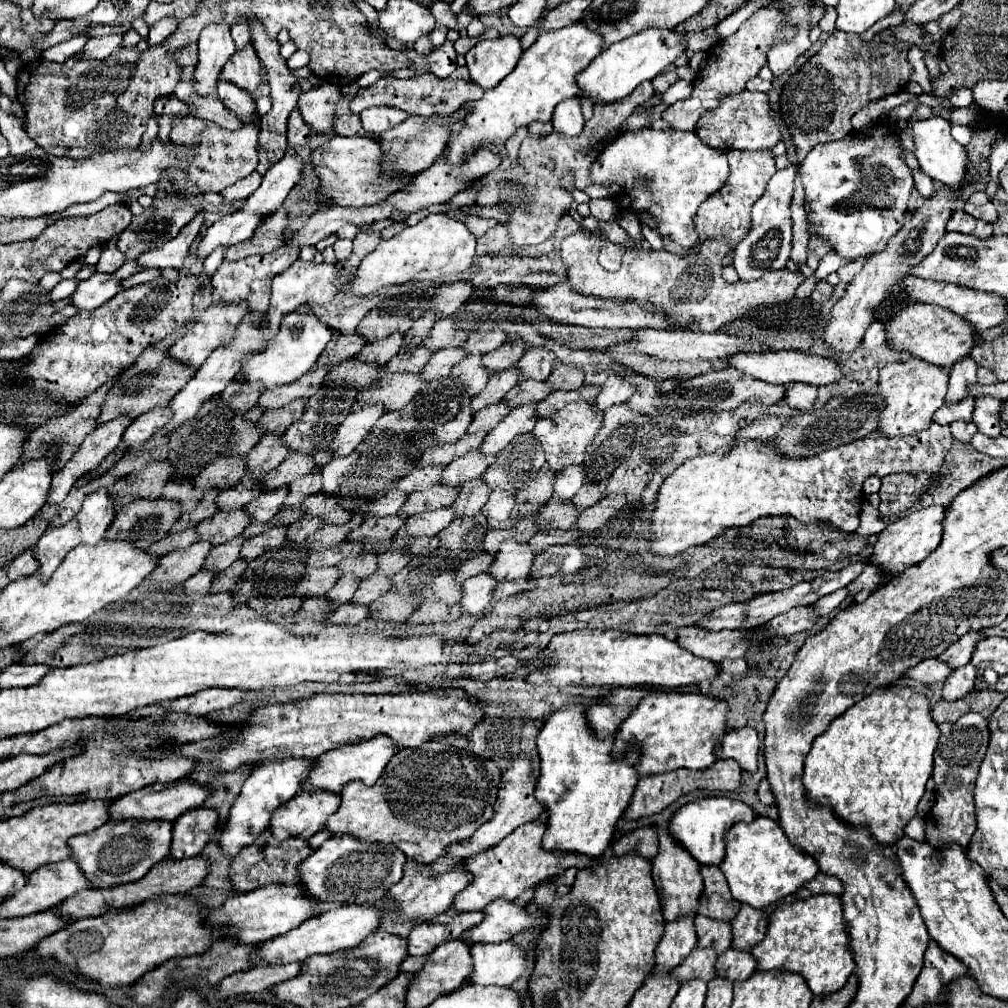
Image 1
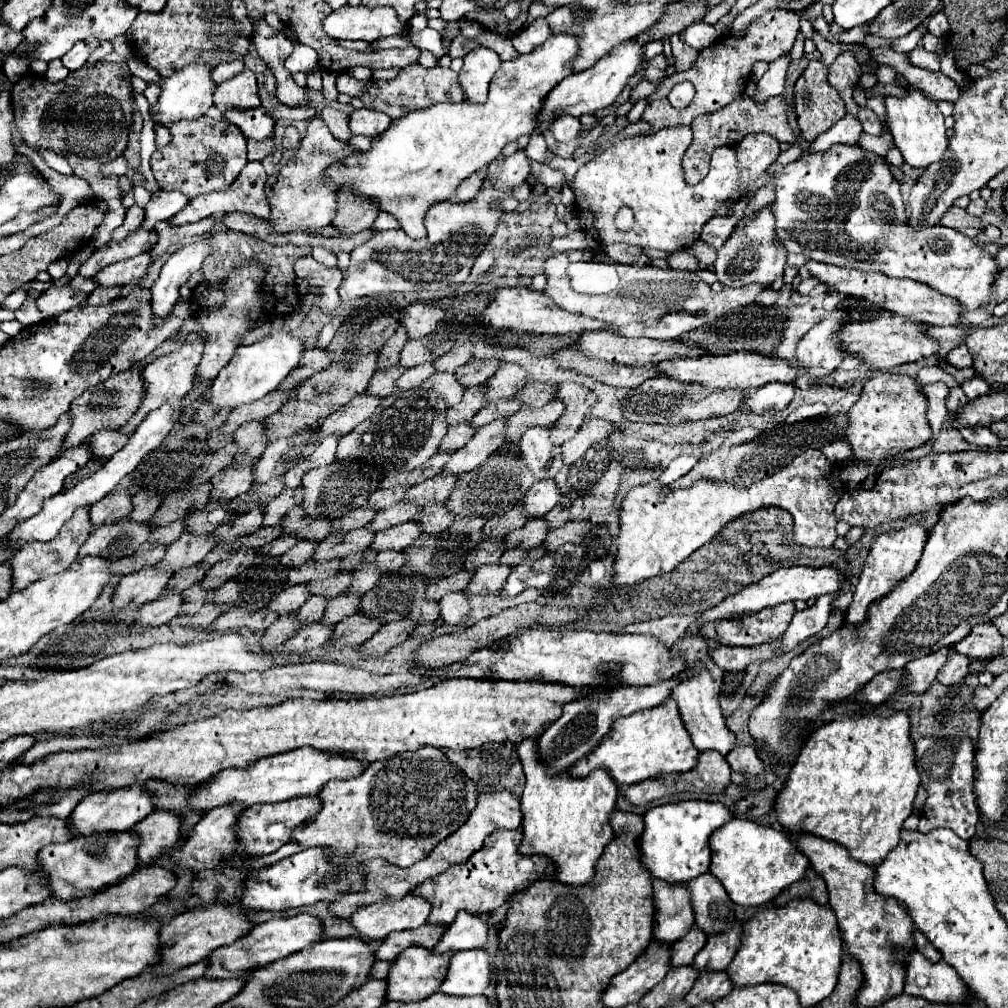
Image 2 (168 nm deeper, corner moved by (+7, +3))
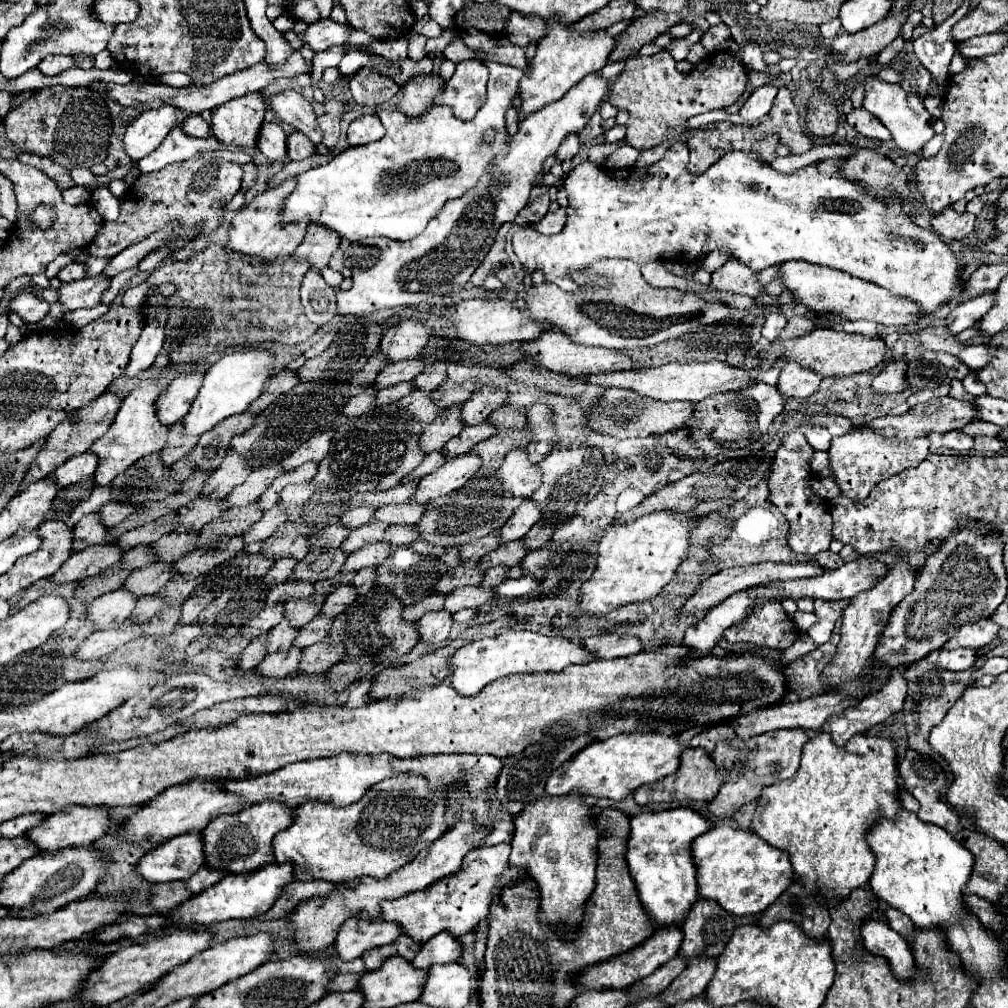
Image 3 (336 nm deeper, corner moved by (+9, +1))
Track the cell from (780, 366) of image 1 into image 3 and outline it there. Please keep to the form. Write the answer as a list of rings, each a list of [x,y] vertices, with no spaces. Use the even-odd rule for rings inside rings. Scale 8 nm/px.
[[[684,362],[684,364],[664,364],[656,368],[638,368],[638,370],[620,370],[620,372],[608,372],[608,374],[596,374],[586,378],[592,384],[606,386],[606,388],[628,388],[634,390],[642,396],[650,396],[654,400],[662,402],[672,402],[672,400],[682,400],[682,402],[700,402],[708,396],[716,396],[722,392],[730,390],[744,390],[750,386],[752,376],[750,368],[738,368],[726,362]]]

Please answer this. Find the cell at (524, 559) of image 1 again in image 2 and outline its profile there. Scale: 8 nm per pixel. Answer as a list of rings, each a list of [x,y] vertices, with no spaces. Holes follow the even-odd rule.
[[[492,564],[492,566],[482,566],[474,572],[470,584],[466,586],[466,594],[474,596],[474,594],[494,594],[500,592],[506,578],[510,574],[508,566],[500,566],[500,564]]]

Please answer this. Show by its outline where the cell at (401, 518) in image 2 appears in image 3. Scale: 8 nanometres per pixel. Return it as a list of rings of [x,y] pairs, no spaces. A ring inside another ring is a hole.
[[[370,520],[368,524],[360,526],[360,528],[354,528],[348,536],[348,540],[344,540],[344,544],[340,548],[344,548],[344,552],[356,552],[360,550],[362,546],[366,544],[372,544],[372,542],[378,542],[380,538],[384,538],[388,530],[388,524],[384,522],[376,522],[376,520]]]

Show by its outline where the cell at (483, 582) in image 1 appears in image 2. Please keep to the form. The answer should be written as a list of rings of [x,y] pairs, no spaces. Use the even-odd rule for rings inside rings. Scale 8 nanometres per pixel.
[[[450,592],[440,600],[440,620],[450,626],[462,626],[468,620],[470,602],[464,592]]]

